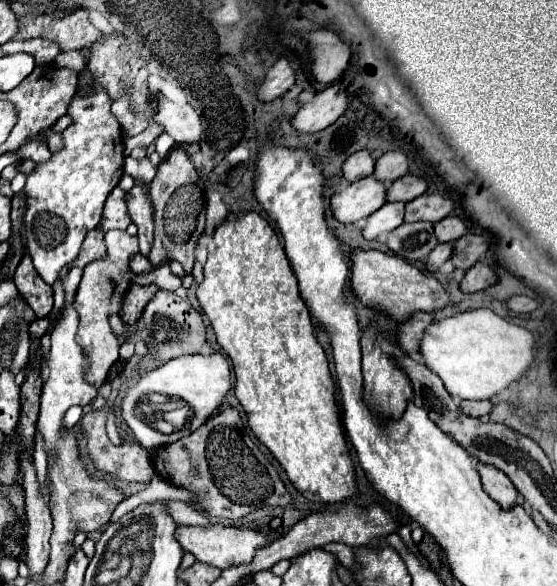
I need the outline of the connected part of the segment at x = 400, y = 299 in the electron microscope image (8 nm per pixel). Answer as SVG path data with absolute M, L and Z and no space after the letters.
M355 251L351 253L351 287L361 303L387 311L397 321L409 319L417 311L437 311L451 305L451 295L431 273L399 259L397 255L381 251Z

